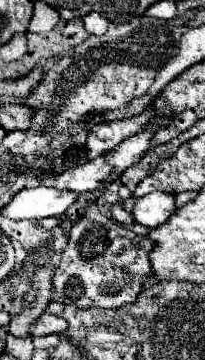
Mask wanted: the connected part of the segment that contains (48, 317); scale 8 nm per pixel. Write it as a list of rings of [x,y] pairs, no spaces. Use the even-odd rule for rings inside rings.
[[[42,313],[40,319],[30,327],[32,337],[40,337],[40,335],[52,335],[52,333],[64,333],[68,329],[66,319],[56,317],[52,313]]]

